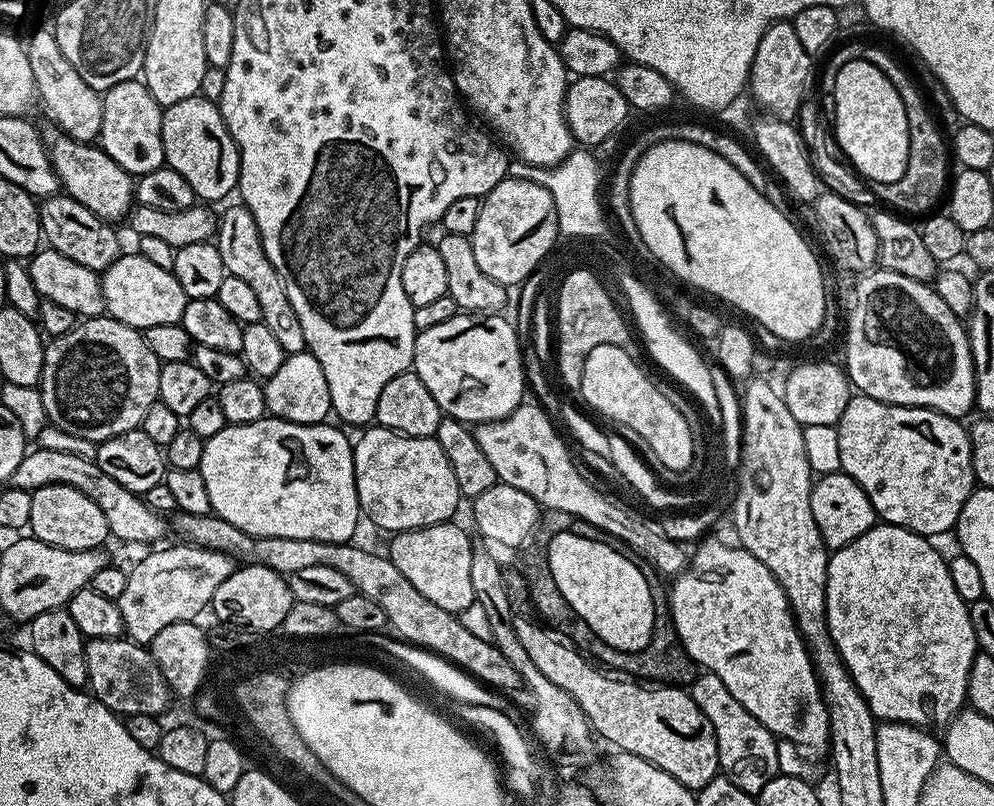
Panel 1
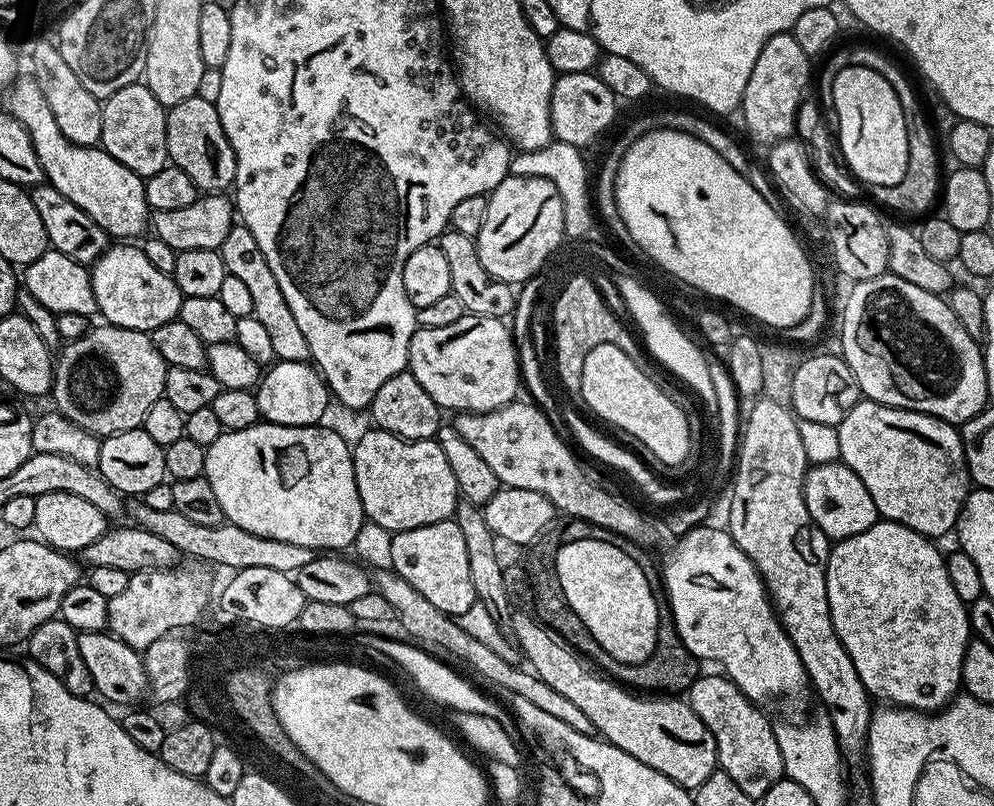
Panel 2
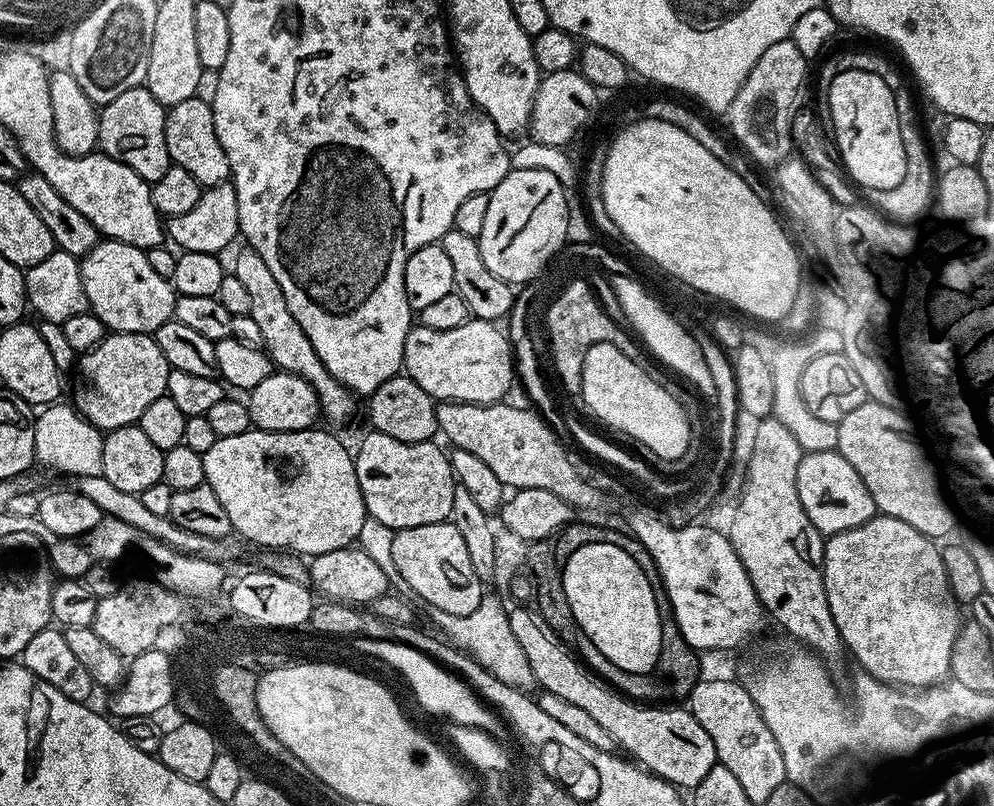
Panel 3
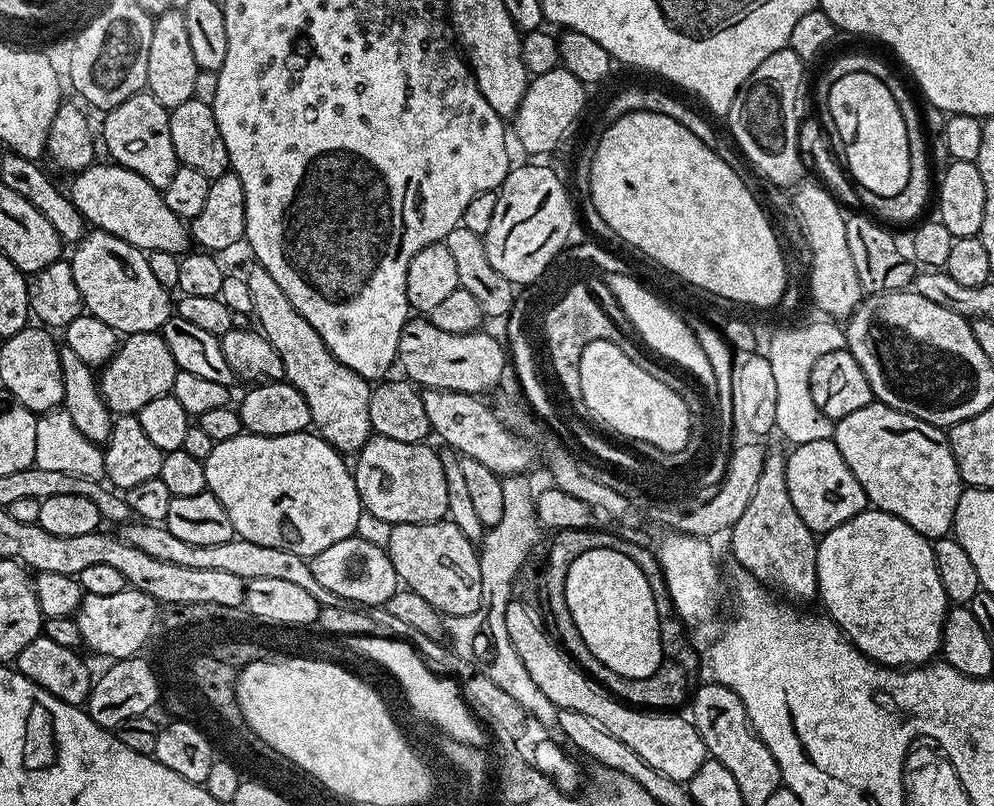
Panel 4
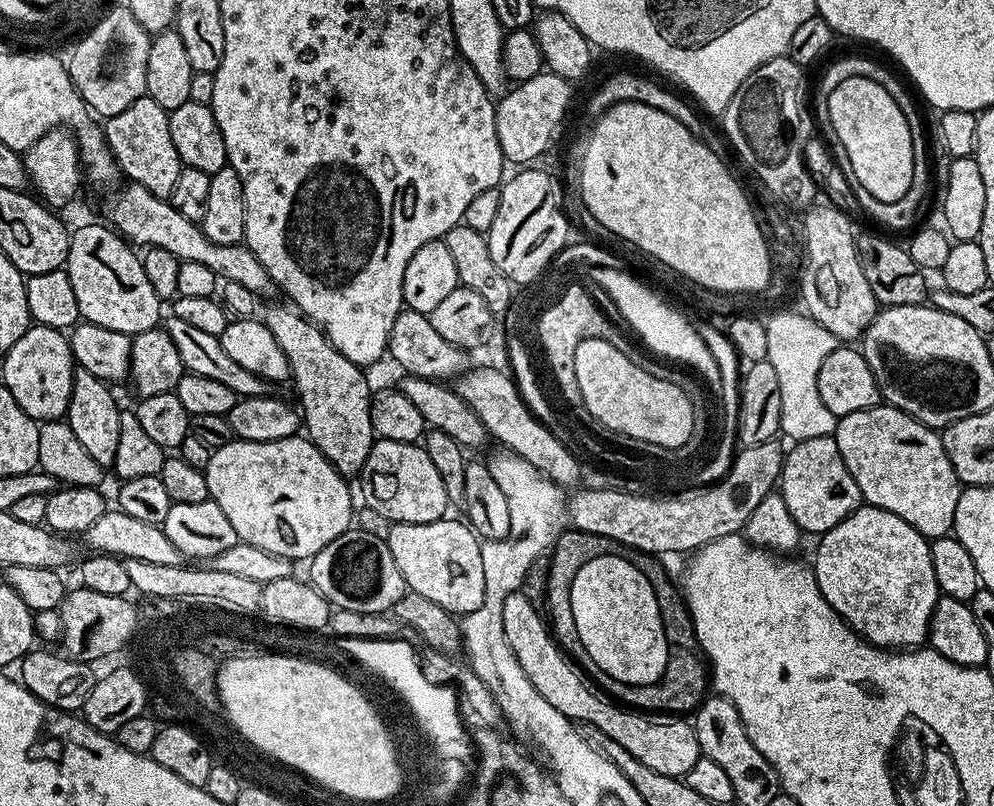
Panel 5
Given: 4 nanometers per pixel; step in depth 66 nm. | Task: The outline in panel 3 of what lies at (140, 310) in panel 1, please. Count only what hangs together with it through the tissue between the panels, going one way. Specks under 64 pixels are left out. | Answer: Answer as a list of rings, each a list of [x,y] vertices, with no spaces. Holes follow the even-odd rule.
[[[104,238],[82,257],[80,273],[88,307],[105,329],[154,334],[158,326],[173,319],[178,293],[172,287],[171,280],[162,278],[162,274],[152,269],[147,251]]]

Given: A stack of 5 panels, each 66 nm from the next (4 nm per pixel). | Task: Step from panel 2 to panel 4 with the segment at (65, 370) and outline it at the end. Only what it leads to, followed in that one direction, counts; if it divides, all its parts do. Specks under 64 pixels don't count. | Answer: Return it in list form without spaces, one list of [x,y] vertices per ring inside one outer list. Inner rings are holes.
[[[133,332],[121,339],[115,354],[103,365],[98,376],[100,393],[114,414],[139,414],[146,402],[171,393],[177,371],[174,354],[160,332]]]

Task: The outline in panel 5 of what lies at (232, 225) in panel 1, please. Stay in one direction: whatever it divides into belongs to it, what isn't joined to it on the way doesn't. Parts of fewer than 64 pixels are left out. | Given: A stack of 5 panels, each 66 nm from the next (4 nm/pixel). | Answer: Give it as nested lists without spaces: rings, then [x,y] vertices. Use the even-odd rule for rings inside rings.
[[[276,304],[262,312],[262,319],[270,334],[278,338],[286,362],[290,362],[290,380],[296,383],[296,392],[300,395],[298,408],[307,439],[340,471],[341,476],[359,477],[374,443],[370,418],[373,385],[368,385],[365,369],[341,354],[307,316],[295,307],[287,307]]]

